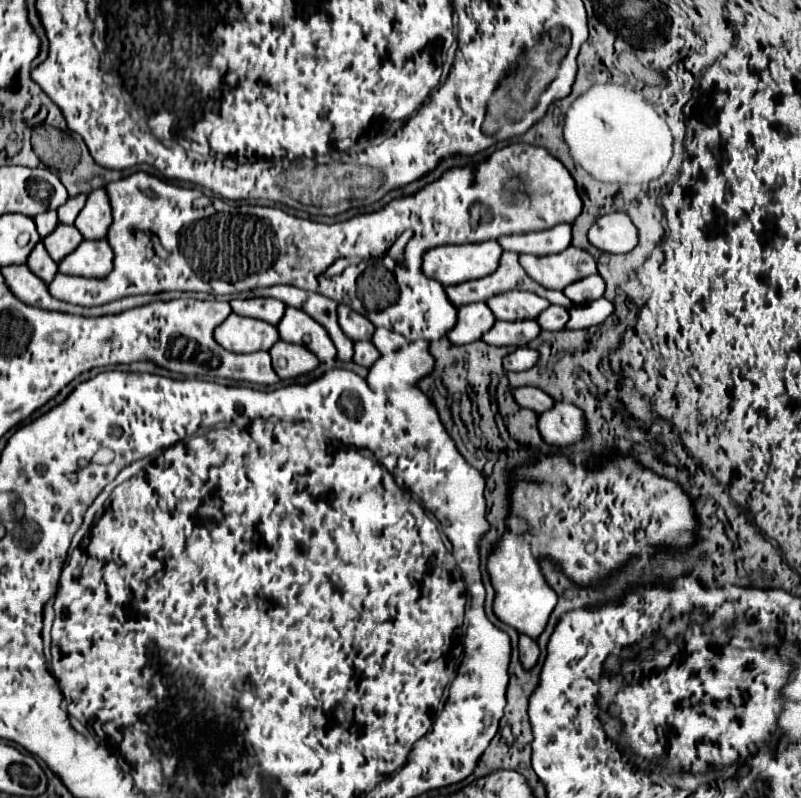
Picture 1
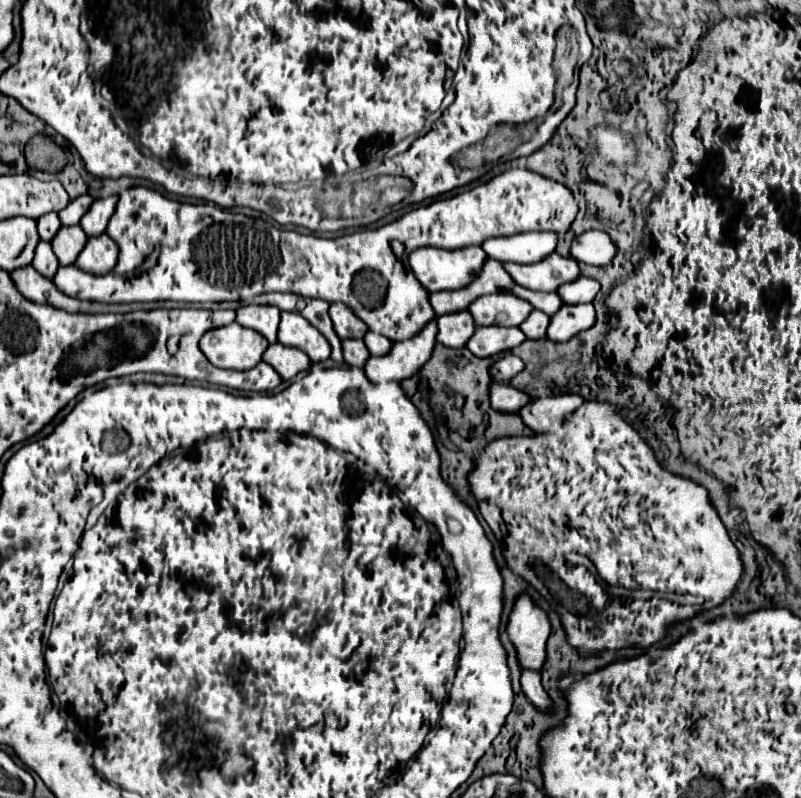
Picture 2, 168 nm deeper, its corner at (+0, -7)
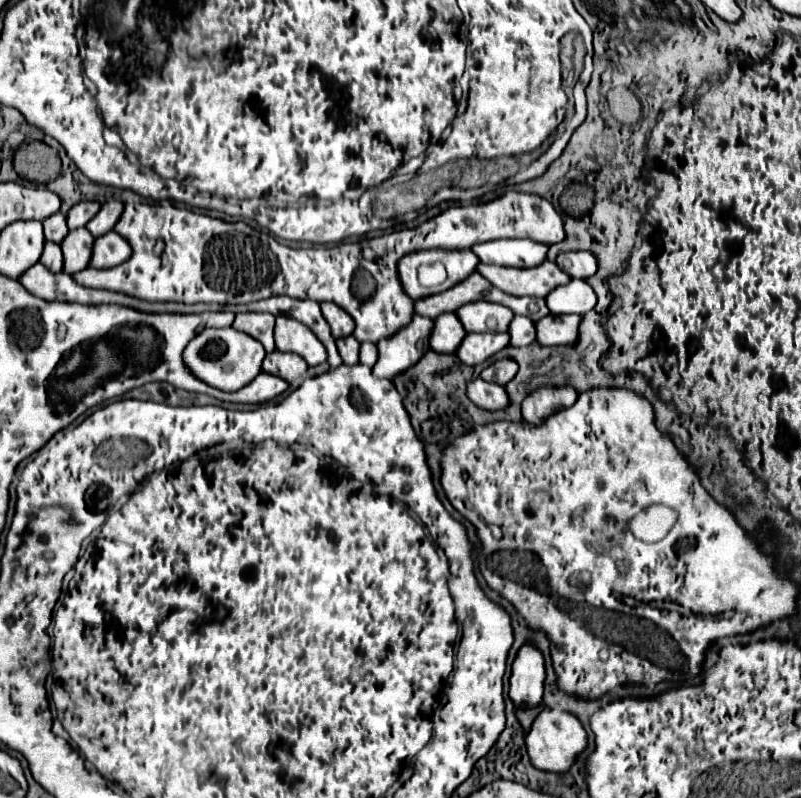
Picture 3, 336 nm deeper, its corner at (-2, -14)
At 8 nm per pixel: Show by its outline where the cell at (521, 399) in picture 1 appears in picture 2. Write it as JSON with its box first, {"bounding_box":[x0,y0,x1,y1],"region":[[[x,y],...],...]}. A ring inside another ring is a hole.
{"bounding_box":[491,383,531,413],"region":[[[493,383],[491,385],[491,407],[503,413],[519,413],[531,397],[511,385],[505,383]]]}

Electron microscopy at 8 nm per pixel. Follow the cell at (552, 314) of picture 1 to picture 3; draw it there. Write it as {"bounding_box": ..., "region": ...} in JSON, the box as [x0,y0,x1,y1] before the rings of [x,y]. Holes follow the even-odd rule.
{"bounding_box":[509,316,535,346],"region":[[[513,316],[509,324],[509,338],[511,346],[529,346],[535,342],[535,332],[533,332],[533,322],[525,320],[525,316]]]}

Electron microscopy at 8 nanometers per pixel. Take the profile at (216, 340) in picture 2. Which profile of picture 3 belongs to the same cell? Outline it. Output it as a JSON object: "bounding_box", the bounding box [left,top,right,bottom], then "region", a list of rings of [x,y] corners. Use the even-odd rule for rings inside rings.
{"bounding_box":[183,328,265,392],"region":[[[205,328],[183,350],[183,362],[189,372],[201,382],[225,392],[237,392],[251,380],[255,380],[255,376],[261,372],[263,358],[265,350],[261,342],[237,332],[235,328]]]}

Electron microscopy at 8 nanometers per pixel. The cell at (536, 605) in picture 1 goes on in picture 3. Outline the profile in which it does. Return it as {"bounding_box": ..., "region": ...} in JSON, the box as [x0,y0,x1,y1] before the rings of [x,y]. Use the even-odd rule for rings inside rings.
{"bounding_box":[509,644,545,708],"region":[[[525,644],[515,662],[511,674],[511,690],[509,698],[513,700],[515,708],[537,708],[543,696],[543,682],[545,682],[545,662],[541,652]]]}

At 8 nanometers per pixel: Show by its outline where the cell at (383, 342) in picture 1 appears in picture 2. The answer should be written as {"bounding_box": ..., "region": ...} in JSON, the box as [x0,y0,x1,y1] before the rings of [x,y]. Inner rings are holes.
{"bounding_box":[363,333,393,355],"region":[[[367,333],[367,337],[363,341],[365,341],[371,355],[387,355],[393,347],[391,339],[387,339],[383,335],[377,335],[377,333]]]}

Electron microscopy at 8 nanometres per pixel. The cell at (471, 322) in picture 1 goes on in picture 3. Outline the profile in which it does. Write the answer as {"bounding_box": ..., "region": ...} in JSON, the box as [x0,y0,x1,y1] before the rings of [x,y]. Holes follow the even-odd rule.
{"bounding_box":[429,312,465,354],"region":[[[451,312],[437,316],[433,322],[435,322],[435,326],[429,336],[429,348],[435,352],[441,352],[441,354],[453,354],[459,348],[461,340],[465,338],[461,322]]]}

